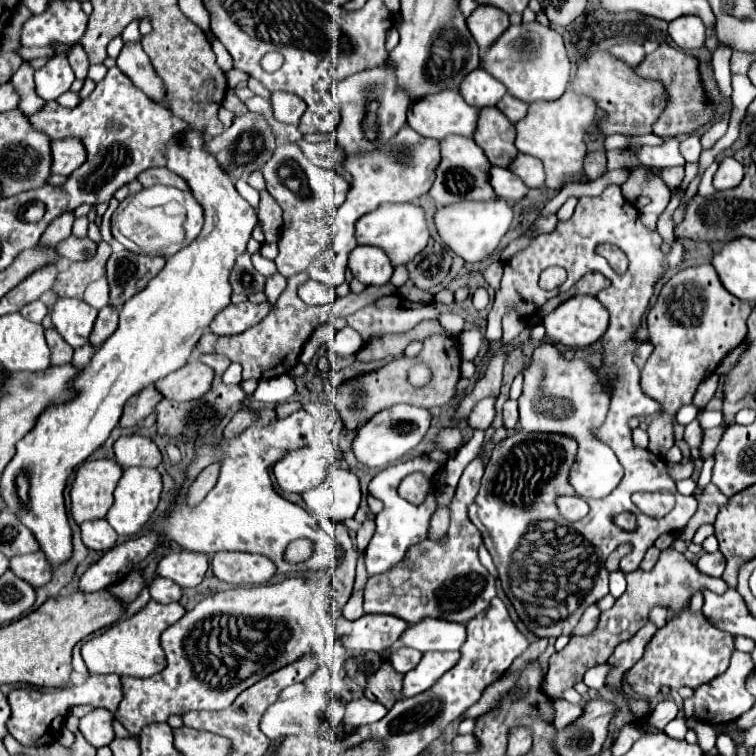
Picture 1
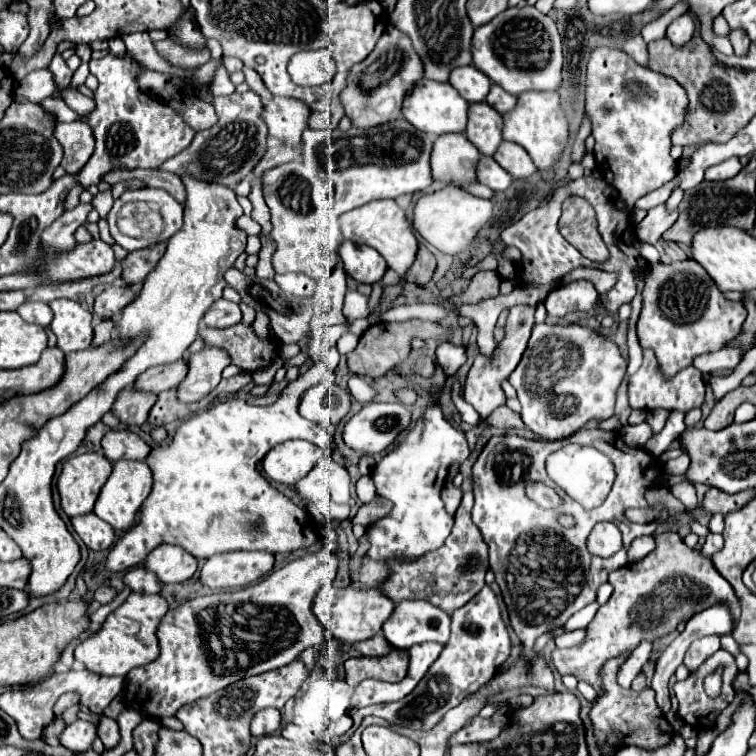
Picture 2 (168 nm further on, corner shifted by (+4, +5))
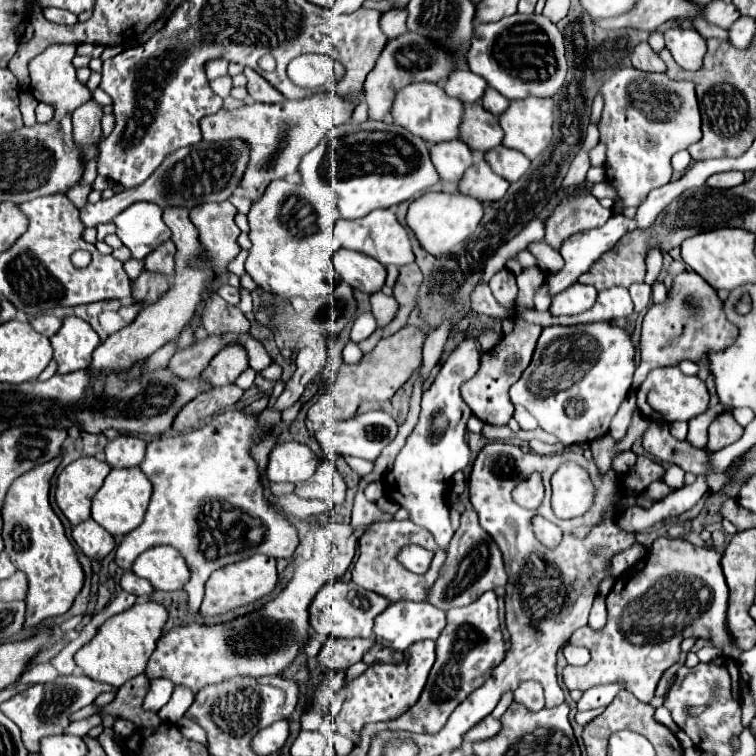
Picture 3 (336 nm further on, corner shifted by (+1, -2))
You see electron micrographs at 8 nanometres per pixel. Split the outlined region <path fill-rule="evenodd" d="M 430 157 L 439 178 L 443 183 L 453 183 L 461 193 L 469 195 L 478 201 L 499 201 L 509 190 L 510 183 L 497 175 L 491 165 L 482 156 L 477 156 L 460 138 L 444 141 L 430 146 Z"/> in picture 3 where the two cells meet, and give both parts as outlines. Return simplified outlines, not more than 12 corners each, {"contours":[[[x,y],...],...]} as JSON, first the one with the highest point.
{"contours":[[[460,138],[430,146],[443,183],[457,186],[476,154]],[[482,156],[459,189],[478,201],[499,201],[510,183]]]}

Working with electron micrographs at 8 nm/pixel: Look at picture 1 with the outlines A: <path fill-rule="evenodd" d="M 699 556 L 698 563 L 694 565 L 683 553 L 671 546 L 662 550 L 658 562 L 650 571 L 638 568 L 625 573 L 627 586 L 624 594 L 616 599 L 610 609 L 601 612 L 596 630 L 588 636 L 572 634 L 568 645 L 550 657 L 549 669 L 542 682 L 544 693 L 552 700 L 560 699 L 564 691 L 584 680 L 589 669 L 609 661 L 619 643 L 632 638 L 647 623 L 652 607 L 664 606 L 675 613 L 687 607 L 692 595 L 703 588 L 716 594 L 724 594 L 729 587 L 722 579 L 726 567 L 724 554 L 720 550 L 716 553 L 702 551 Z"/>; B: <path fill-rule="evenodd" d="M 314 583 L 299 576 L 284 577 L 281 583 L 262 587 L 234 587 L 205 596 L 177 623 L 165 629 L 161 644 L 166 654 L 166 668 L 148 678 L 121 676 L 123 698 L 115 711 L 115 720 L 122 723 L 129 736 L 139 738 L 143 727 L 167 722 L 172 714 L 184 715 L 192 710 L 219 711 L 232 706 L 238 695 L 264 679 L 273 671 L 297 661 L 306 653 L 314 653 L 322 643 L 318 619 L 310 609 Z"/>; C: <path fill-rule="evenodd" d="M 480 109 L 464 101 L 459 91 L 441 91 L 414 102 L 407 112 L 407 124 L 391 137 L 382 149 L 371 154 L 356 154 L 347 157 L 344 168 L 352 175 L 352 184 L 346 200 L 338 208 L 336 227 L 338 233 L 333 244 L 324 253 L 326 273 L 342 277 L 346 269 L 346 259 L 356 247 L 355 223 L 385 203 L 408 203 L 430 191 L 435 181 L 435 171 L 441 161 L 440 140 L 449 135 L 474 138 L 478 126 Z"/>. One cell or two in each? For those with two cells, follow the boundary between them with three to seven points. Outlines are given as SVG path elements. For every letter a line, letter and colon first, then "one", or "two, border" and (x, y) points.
A: two, border (695, 564), (695, 567), (701, 573), (721, 578)
B: one
C: two, border (406, 124), (420, 134), (439, 141)

